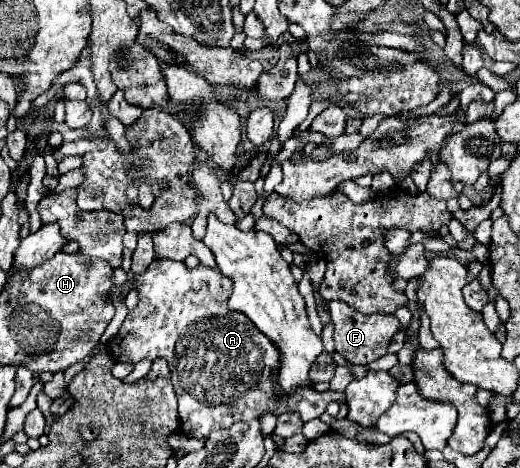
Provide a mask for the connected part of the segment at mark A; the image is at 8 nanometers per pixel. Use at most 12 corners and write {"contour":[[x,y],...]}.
{"contour":[[153,260],[107,350],[167,360],[181,430],[319,418],[275,392],[281,352],[205,264]]}

